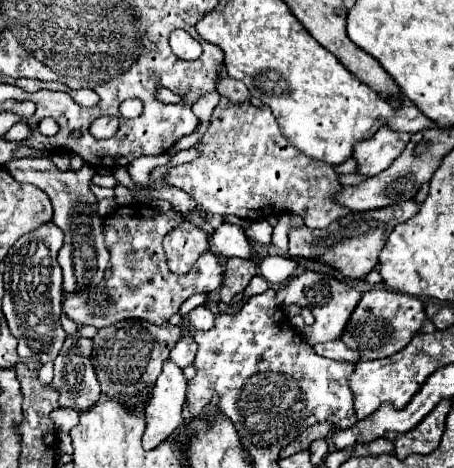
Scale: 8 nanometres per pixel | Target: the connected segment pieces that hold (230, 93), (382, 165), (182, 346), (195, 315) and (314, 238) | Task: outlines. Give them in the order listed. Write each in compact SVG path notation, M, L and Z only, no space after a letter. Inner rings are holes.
M220 76L218 84L216 84L216 90L220 92L220 96L230 98L232 102L246 102L250 98L250 92L244 86L244 82L238 82L230 76Z
M382 128L372 138L356 144L352 158L358 162L358 174L370 178L386 170L406 148L408 140L408 132L392 132L390 128Z
M190 336L180 338L180 342L170 352L170 360L174 360L174 364L180 366L180 368L190 366L194 362L194 358L196 358L196 346L194 346L194 342L192 342Z
M198 306L188 314L188 322L196 330L210 330L210 326L214 326L214 314L206 306Z
M414 200L394 204L390 208L380 208L380 210L368 210L368 212L354 212L346 214L340 220L332 222L324 230L310 230L306 226L292 228L288 238L290 238L290 256L292 258L308 258L308 260L318 260L324 262L336 270L340 270L344 276L362 280L366 274L378 264L378 254L382 246L388 240L388 234L408 218L412 218L418 212L418 204Z

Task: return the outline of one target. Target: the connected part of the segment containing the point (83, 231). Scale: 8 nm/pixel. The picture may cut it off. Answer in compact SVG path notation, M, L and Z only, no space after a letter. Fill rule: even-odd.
M20 158L6 164L6 170L18 182L30 182L44 190L54 206L52 222L64 232L64 246L58 252L58 262L64 272L64 290L76 292L86 286L92 286L104 278L104 270L108 268L108 250L104 246L102 232L102 216L98 216L98 198L92 194L90 184L96 168L84 164L78 172L68 170L62 172L54 166L50 158Z

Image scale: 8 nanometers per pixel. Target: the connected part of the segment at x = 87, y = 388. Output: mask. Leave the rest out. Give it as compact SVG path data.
M78 334L74 338L66 338L58 358L54 360L54 380L52 388L60 394L60 408L72 408L78 414L90 410L98 400L100 400L100 384L96 380L96 372L90 364L90 350L92 350L92 340L80 338Z

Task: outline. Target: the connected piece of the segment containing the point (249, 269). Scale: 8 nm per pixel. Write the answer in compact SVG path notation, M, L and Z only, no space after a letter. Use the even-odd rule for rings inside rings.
M254 250L254 258L250 258L250 260L228 258L224 284L222 284L222 290L220 290L220 300L230 304L236 294L242 294L242 290L248 286L252 276L256 276L256 270L258 270L256 250Z

